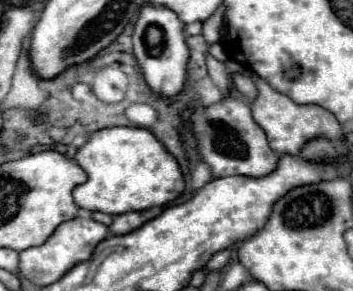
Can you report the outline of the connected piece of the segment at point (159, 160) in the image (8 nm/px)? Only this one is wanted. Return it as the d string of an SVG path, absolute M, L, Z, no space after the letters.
M109 127L95 131L91 139L79 147L77 163L85 169L89 179L73 189L73 199L81 209L121 215L129 211L143 211L175 201L183 189L183 173L177 159L161 145L149 129Z

